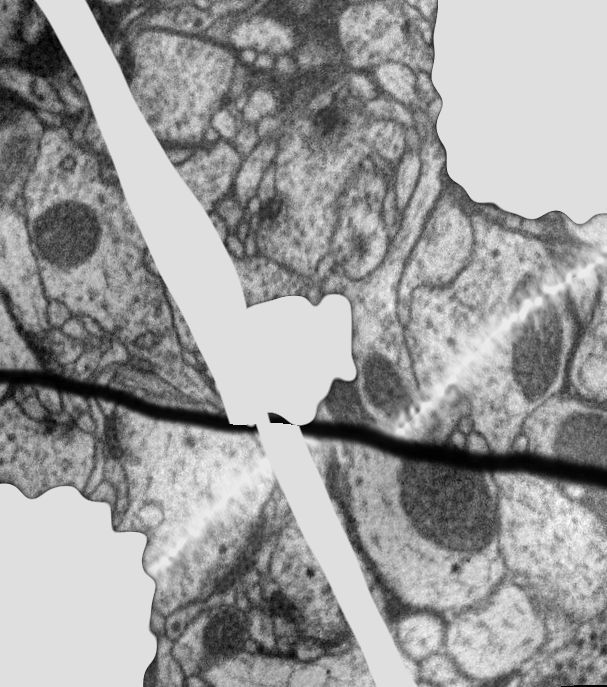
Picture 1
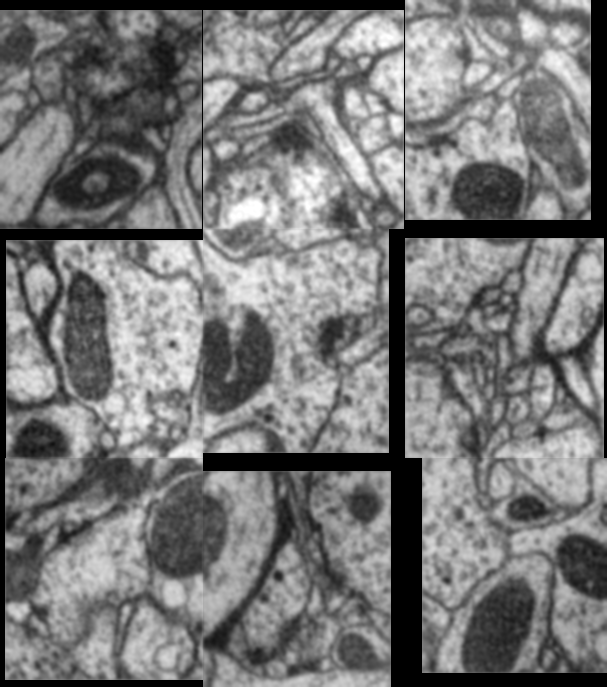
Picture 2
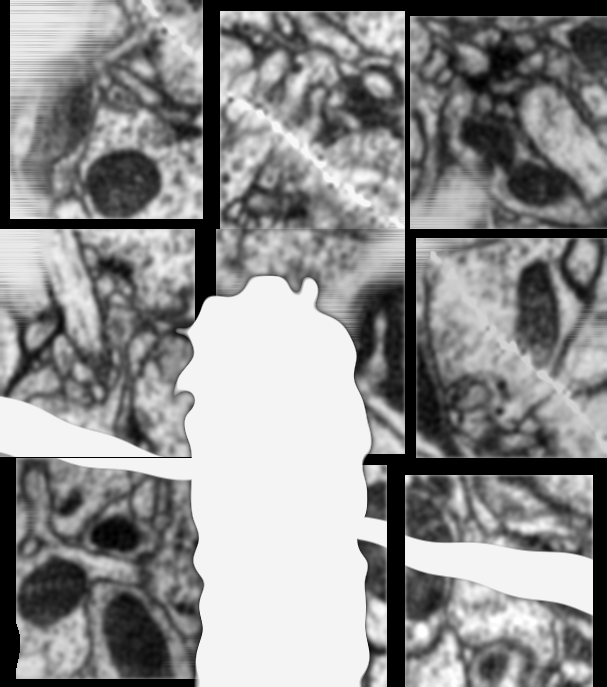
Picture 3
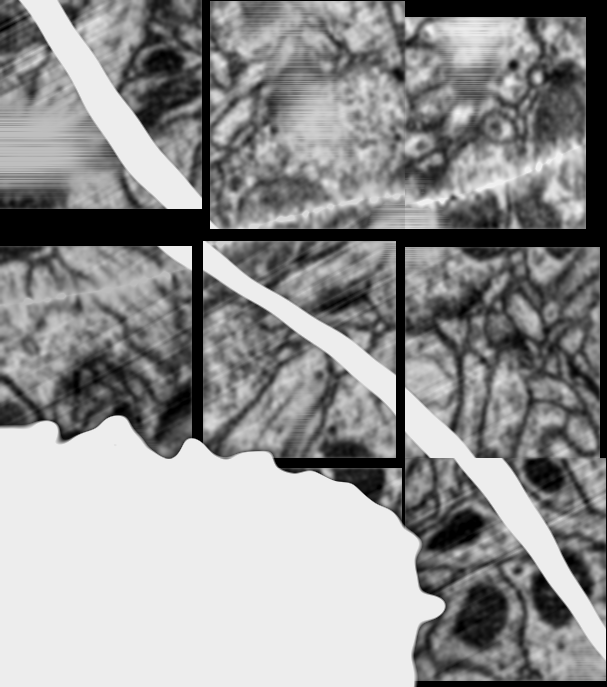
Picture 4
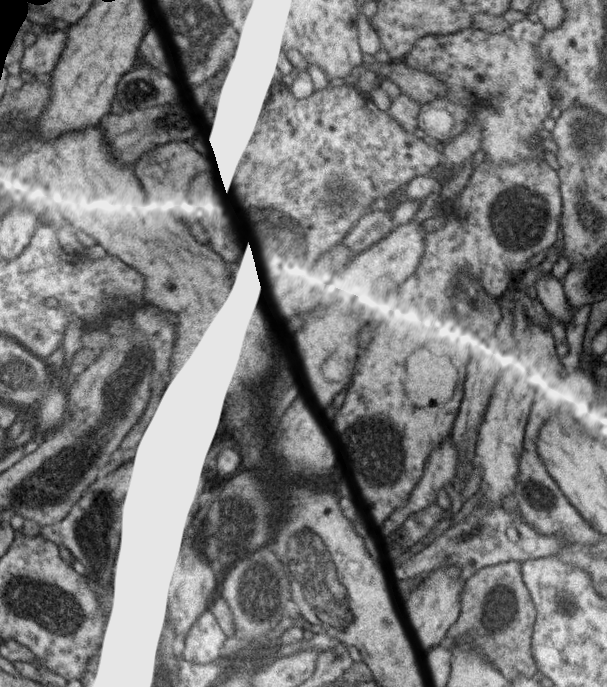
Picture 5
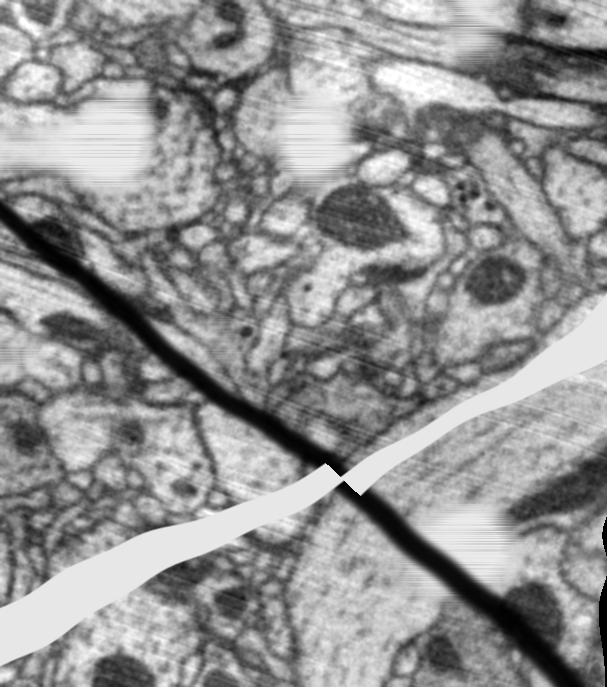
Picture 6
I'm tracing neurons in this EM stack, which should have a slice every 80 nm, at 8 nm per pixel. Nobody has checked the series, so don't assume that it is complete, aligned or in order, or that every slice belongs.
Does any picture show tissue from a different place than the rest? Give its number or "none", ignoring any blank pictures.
6

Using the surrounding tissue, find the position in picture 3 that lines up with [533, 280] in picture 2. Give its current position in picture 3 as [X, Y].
[71, 259]

